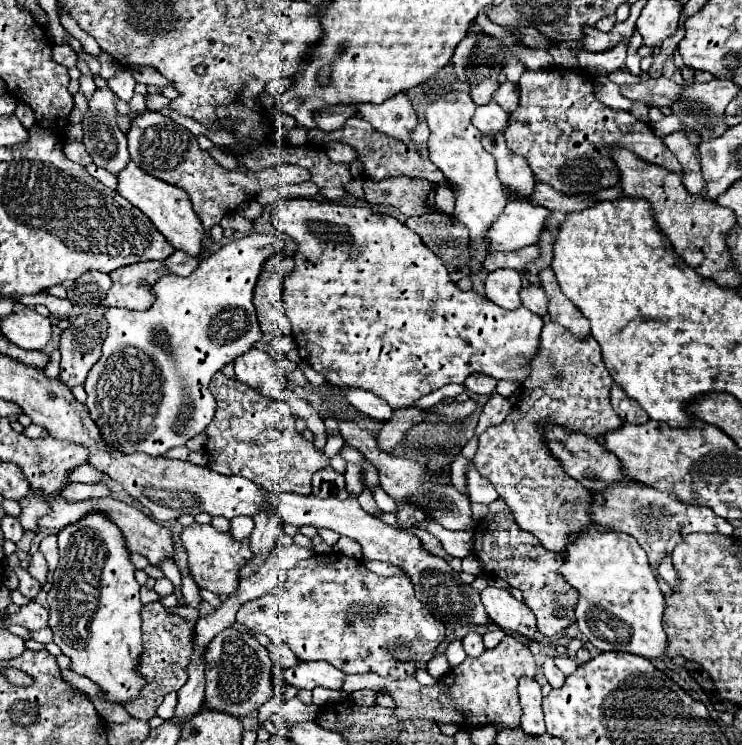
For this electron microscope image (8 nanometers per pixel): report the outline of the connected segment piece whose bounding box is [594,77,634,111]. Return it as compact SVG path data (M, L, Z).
M596 77L594 93L596 93L596 97L598 97L604 105L614 107L614 109L630 111L632 103L634 103L634 101L628 101L626 97L622 97L622 95L618 93L618 85L616 85L616 83L612 83L610 79L604 79L604 77Z

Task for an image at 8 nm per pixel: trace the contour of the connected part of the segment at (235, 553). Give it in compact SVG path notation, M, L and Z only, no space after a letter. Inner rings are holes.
M194 523L190 527L184 527L180 533L180 541L188 553L188 567L192 579L200 589L208 589L212 593L234 593L238 589L240 569L248 565L248 561L254 557L248 539L236 541L228 531L220 533L212 525Z

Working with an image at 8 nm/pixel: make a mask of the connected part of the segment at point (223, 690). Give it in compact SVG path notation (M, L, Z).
M238 629L220 631L208 645L206 661L206 701L216 711L244 717L254 713L260 705L276 695L276 691L272 689L272 681L268 681L268 669L272 669L274 663L266 647L254 641L248 633L242 633Z

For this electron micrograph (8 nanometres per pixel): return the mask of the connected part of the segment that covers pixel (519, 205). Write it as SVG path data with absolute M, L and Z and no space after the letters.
M508 199L504 211L488 229L486 253L516 251L520 247L538 243L548 215L548 209L532 205L530 201Z

